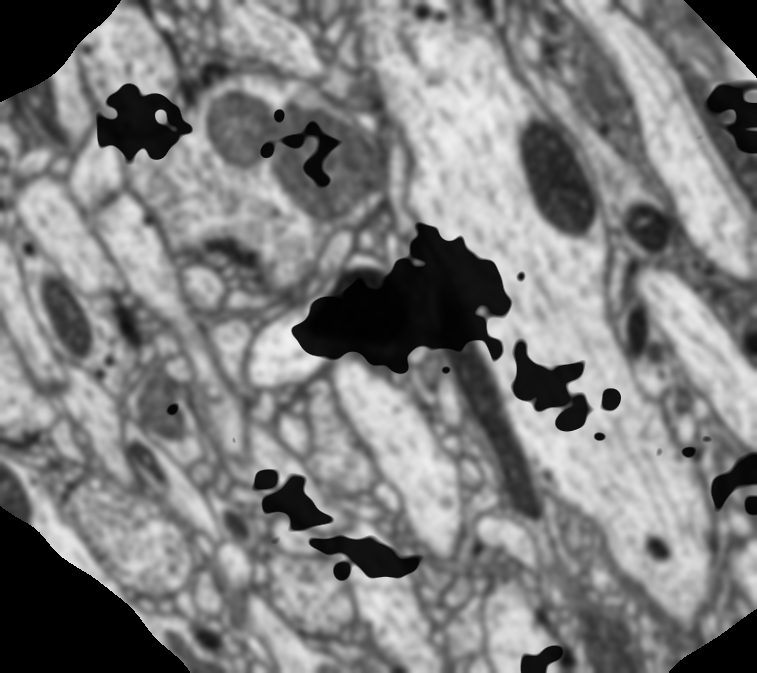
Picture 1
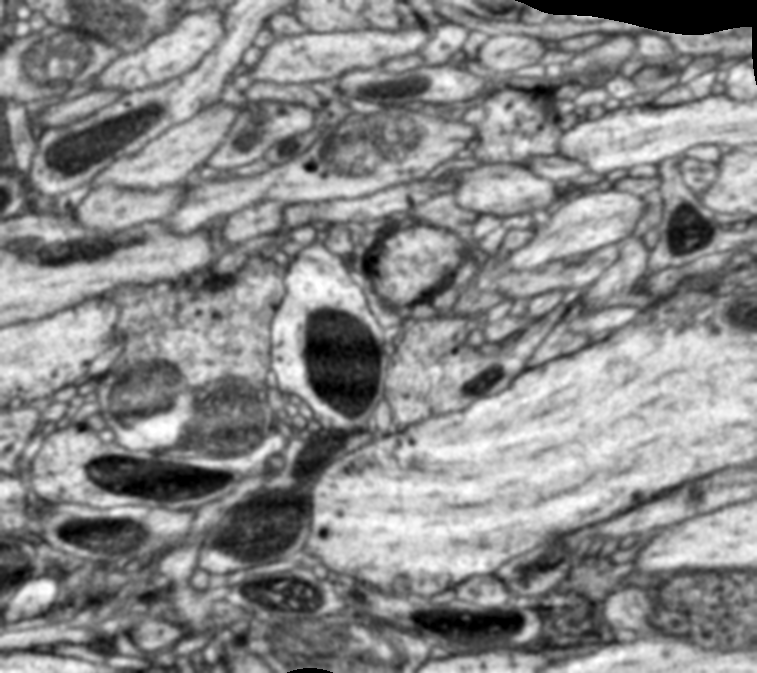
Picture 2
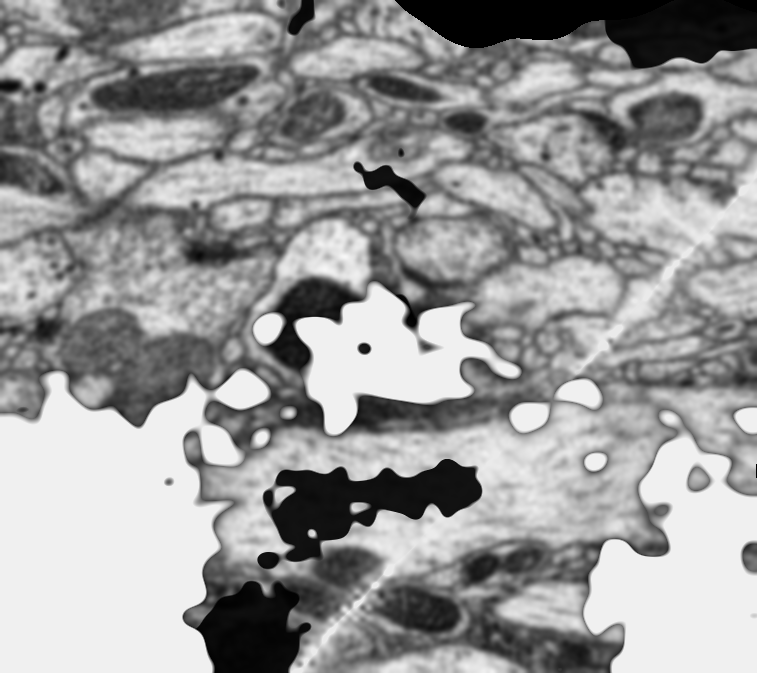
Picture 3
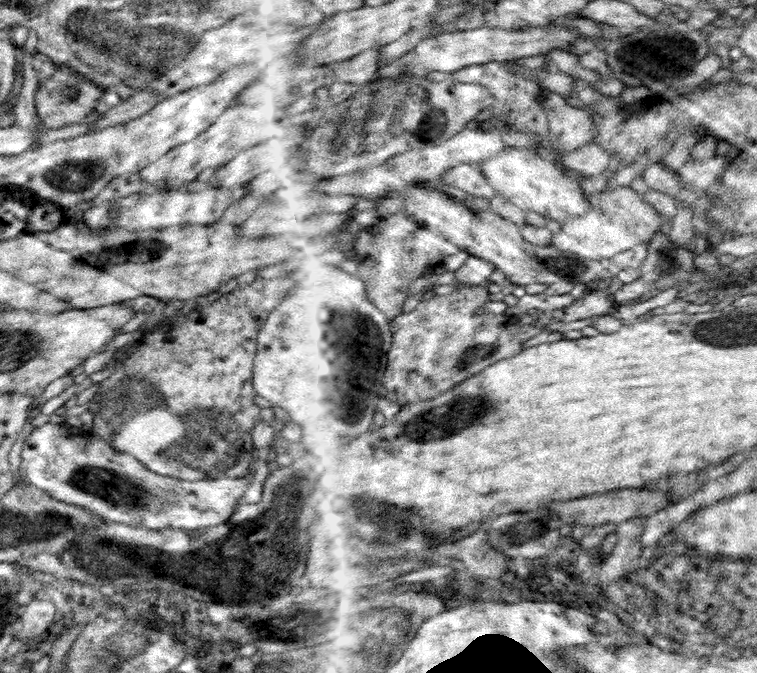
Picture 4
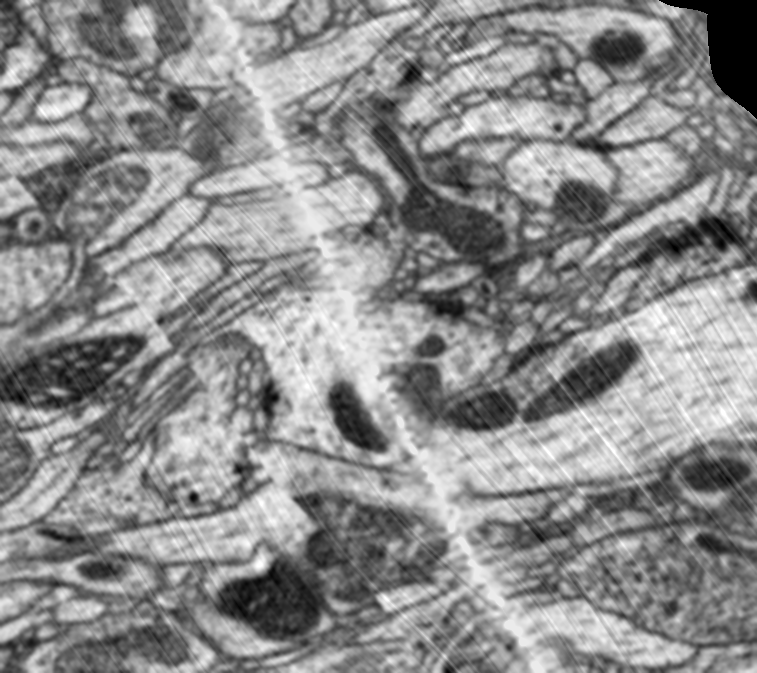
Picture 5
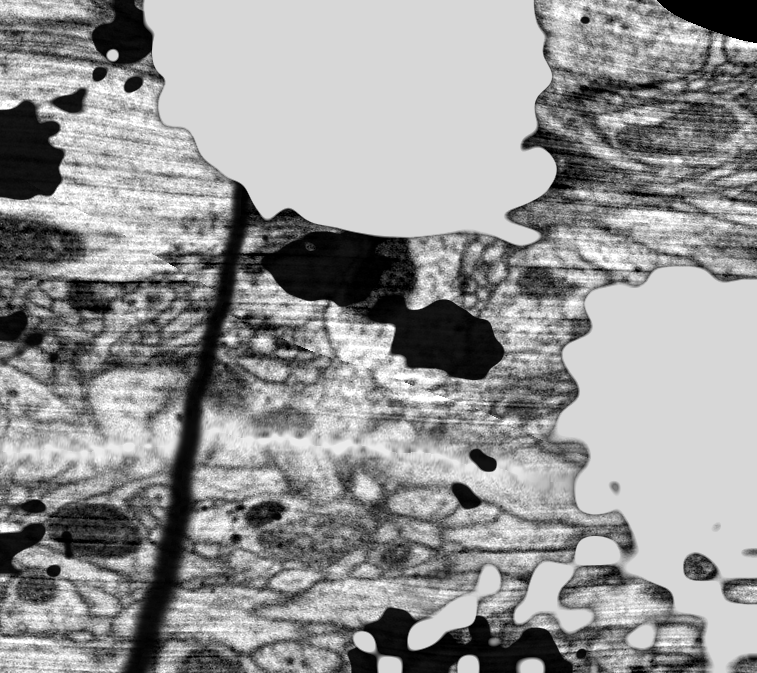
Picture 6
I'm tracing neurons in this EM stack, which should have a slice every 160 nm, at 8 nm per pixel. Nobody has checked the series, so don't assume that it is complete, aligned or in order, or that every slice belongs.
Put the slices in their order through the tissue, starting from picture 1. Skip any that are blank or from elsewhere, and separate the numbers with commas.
1, 3, 2, 4, 6, 5

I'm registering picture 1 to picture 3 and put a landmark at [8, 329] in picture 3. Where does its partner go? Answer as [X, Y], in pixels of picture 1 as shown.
[177, 52]

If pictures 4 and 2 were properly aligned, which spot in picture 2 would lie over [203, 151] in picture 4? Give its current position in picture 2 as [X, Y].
[198, 132]

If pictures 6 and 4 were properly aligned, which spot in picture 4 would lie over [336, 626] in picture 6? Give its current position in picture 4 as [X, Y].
[335, 32]

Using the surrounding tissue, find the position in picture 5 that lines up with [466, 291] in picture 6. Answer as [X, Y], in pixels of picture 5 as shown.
[265, 380]

